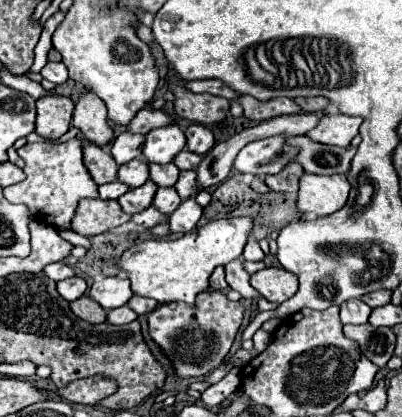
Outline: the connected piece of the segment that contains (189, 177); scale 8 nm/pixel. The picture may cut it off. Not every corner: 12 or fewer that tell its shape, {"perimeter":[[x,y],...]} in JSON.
{"perimeter":[[180,171],[174,189],[182,199],[196,195],[196,171]]}

